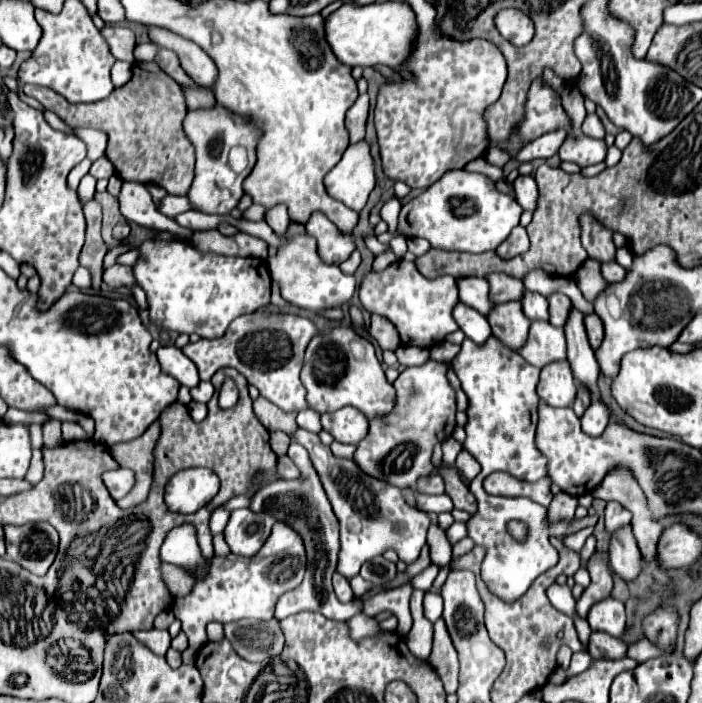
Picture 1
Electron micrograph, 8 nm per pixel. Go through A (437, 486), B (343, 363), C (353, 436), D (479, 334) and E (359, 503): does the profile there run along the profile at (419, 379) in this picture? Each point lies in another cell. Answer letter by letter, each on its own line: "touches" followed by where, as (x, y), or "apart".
A: touches (423, 477)
B: touches (393, 405)
C: touches (365, 435)
D: apart
E: touches (376, 478)

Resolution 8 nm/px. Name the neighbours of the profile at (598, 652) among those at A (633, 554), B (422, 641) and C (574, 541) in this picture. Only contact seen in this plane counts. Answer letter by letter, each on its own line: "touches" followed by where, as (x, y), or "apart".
A: apart
B: apart
C: apart

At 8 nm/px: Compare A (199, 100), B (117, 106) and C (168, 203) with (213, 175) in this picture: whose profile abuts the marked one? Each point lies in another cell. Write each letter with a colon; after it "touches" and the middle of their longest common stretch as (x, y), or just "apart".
A: touches (202, 108)
B: touches (194, 151)
C: touches (188, 201)

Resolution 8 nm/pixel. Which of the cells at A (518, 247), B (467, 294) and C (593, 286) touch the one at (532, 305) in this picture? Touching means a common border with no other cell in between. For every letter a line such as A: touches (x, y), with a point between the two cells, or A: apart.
A: apart
B: apart
C: apart

